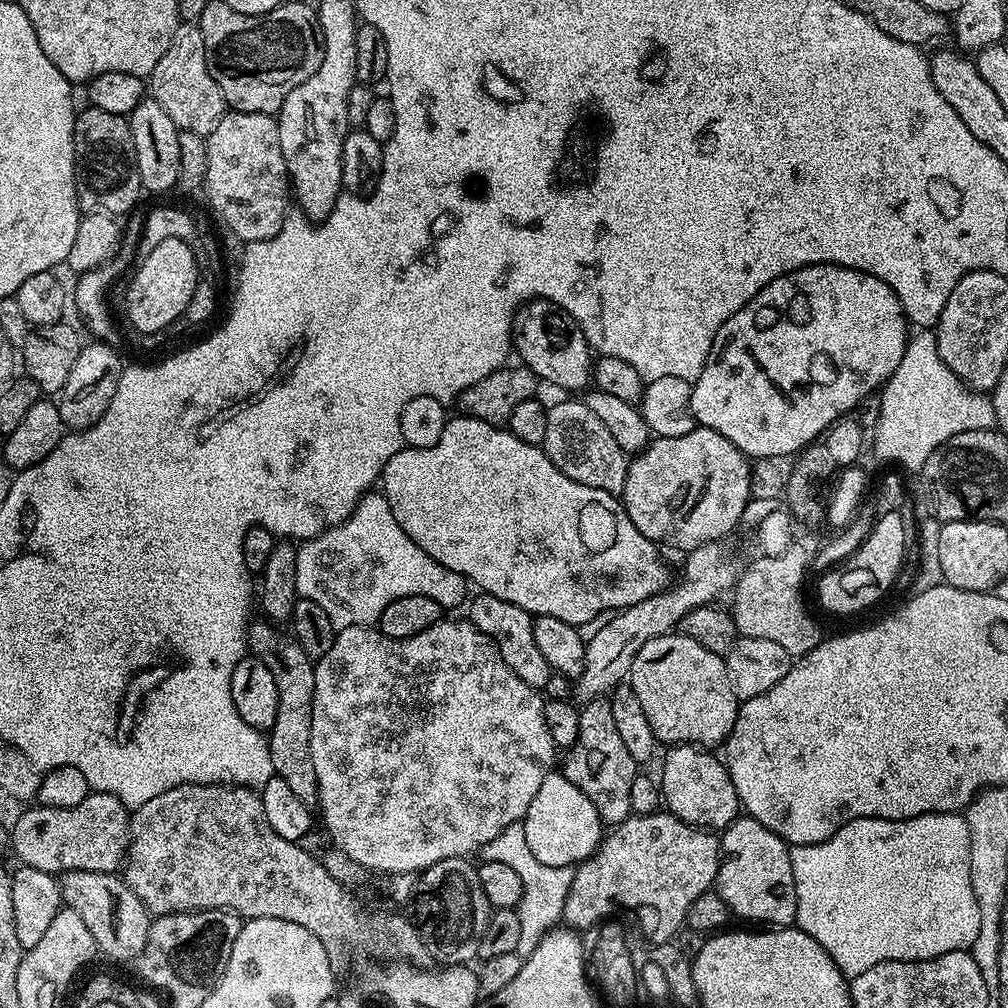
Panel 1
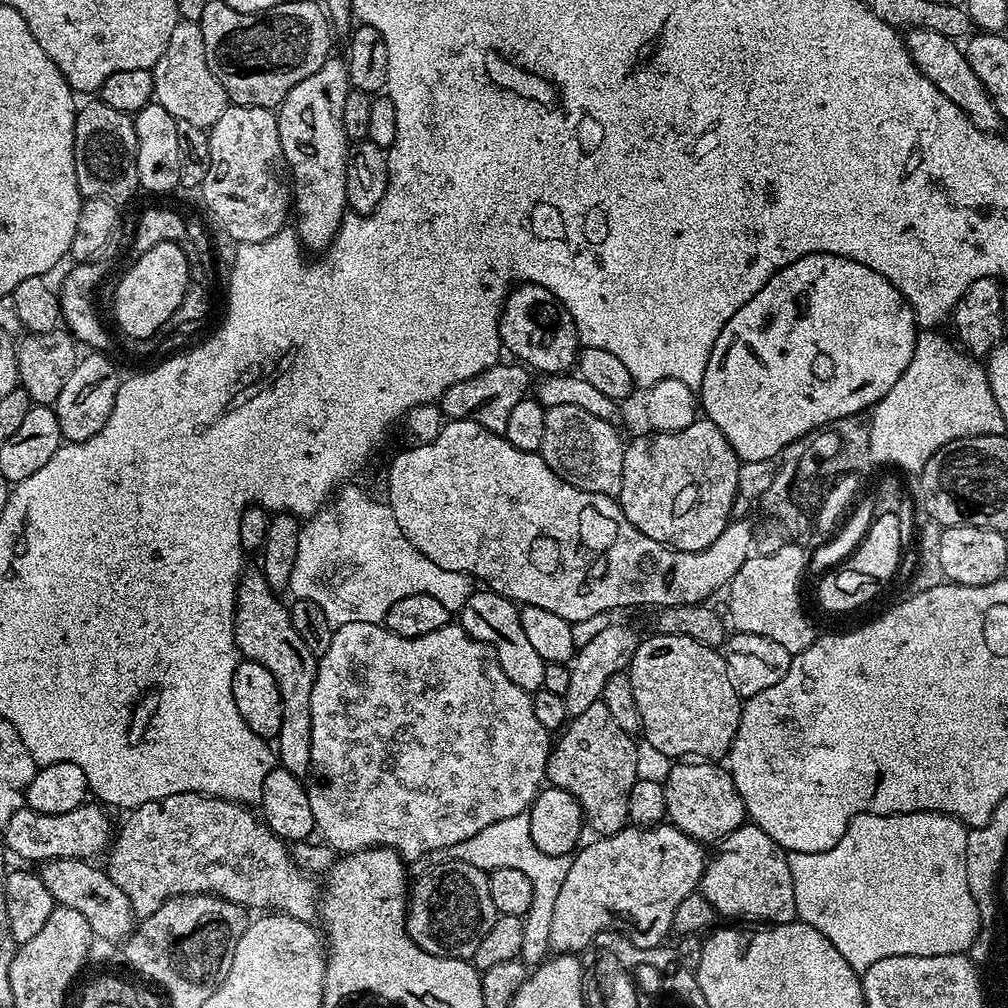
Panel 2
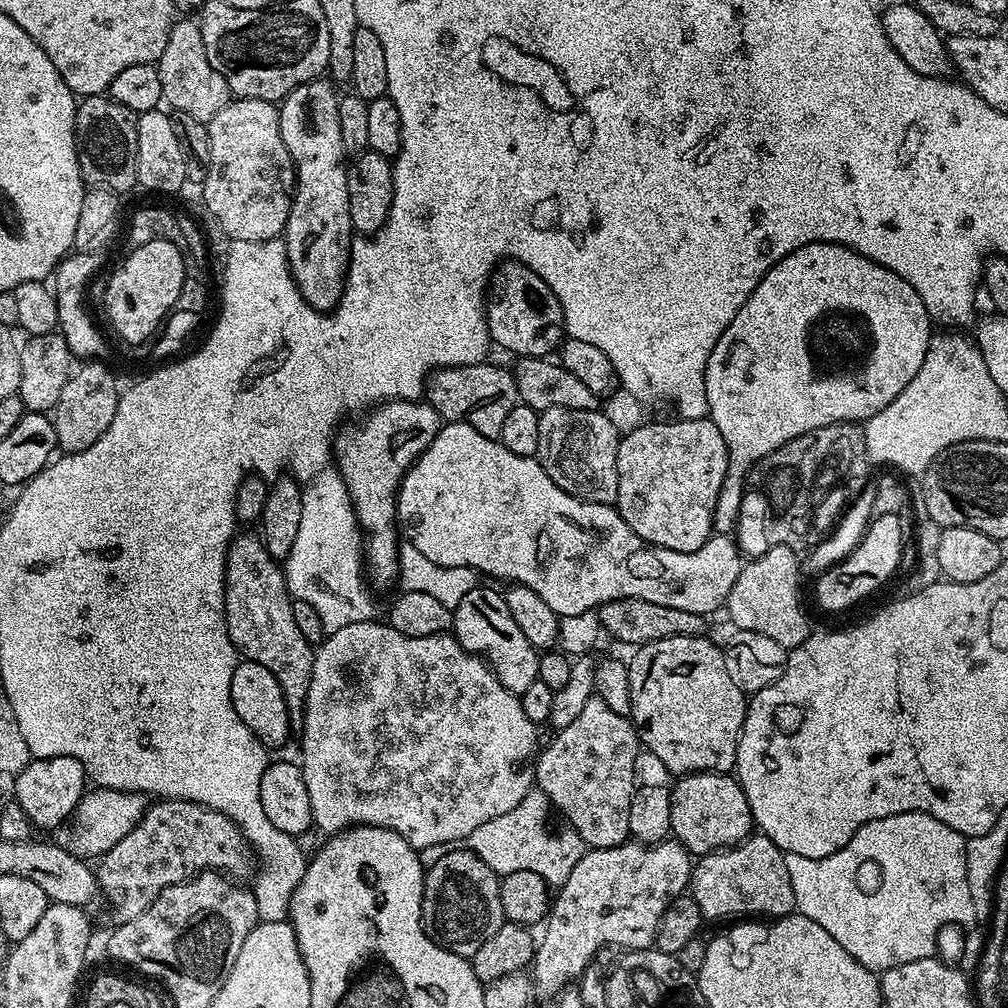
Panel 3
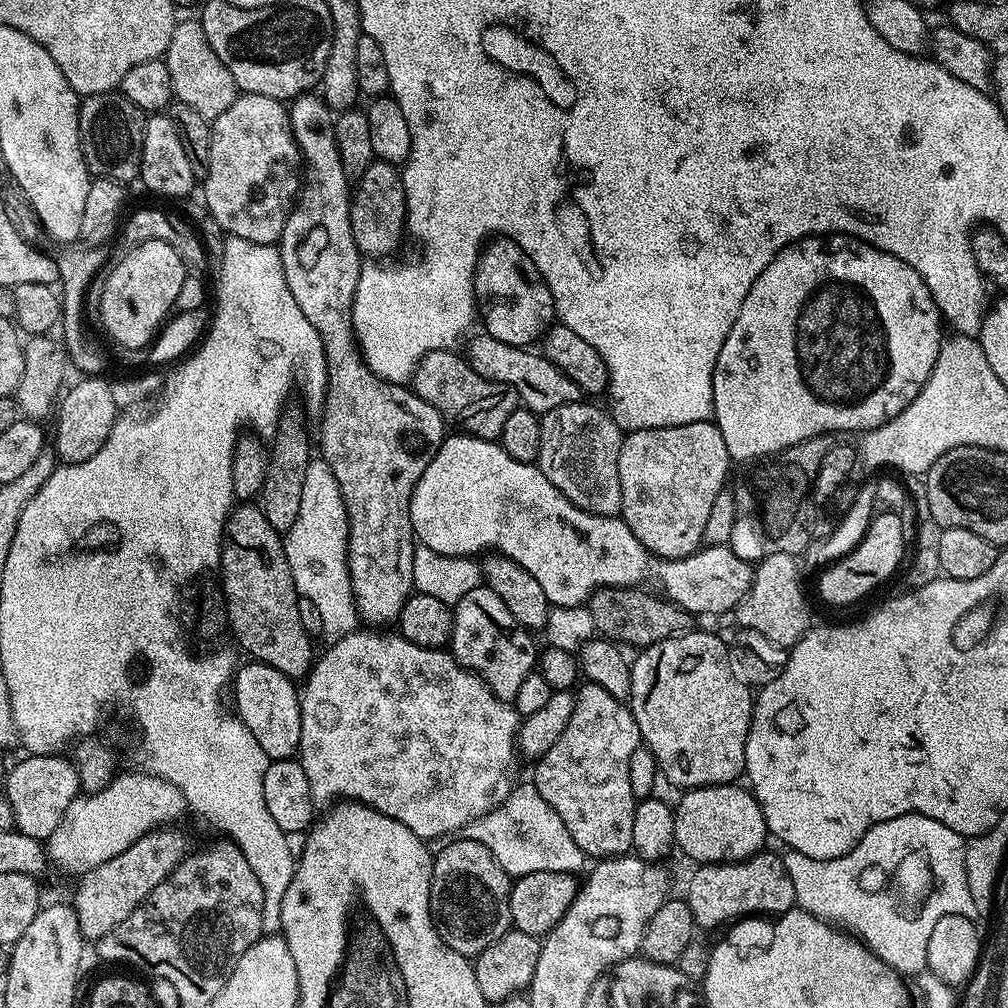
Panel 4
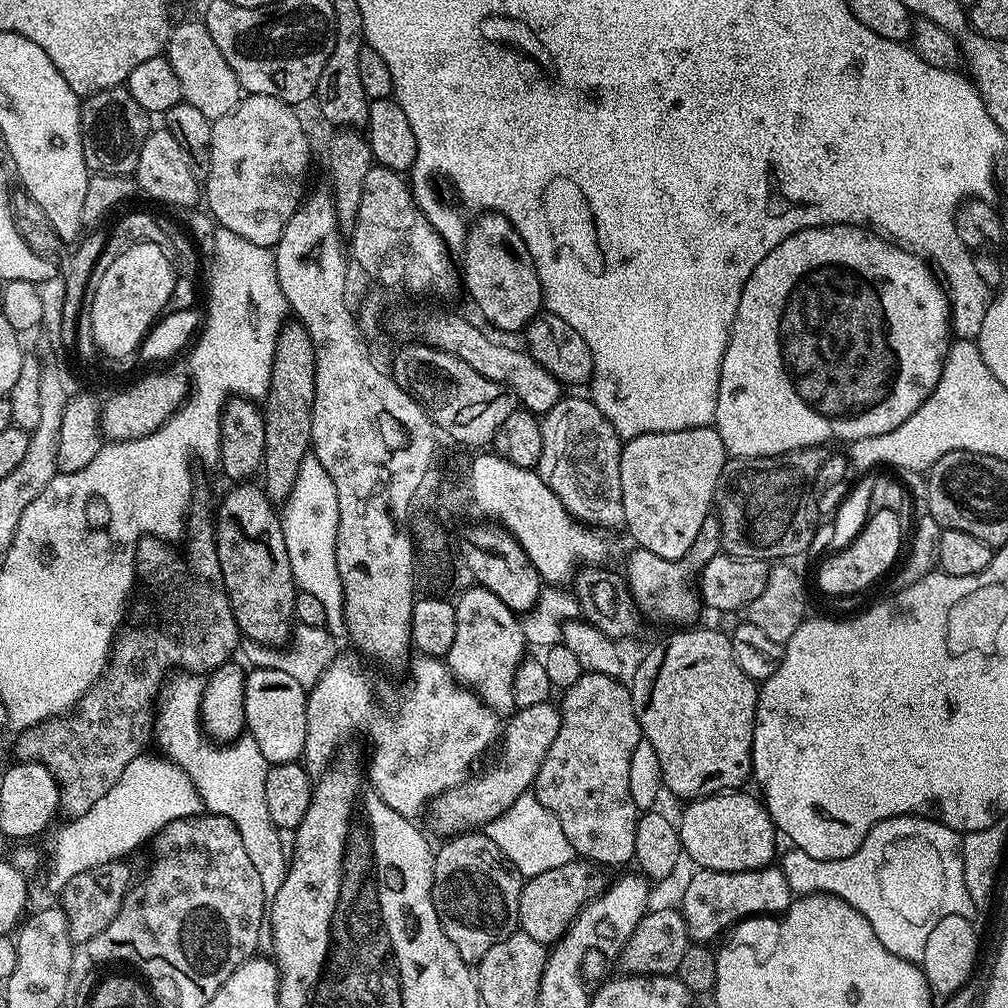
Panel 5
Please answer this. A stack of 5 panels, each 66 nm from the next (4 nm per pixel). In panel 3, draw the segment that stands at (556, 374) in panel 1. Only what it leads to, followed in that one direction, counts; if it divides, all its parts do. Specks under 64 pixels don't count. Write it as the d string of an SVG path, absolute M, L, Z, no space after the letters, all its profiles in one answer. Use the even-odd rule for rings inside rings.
M505 259L490 277L491 288L488 316L486 312L486 336L493 345L496 343L498 347L513 352L516 358L548 358L561 347L562 335L556 328L565 327L565 305L551 284L542 282L542 278L538 278L538 274L526 265Z

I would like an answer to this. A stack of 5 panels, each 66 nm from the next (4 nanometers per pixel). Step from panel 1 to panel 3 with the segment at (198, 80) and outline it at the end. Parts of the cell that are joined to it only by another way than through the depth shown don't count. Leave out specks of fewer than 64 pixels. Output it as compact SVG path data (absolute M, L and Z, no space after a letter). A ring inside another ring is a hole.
M180 18L173 23L158 67L162 78L163 103L169 104L167 107L173 113L190 114L190 118L207 122L230 99L226 78L222 78L222 74L210 66L210 58L206 58L206 46L202 46L202 30L195 19Z

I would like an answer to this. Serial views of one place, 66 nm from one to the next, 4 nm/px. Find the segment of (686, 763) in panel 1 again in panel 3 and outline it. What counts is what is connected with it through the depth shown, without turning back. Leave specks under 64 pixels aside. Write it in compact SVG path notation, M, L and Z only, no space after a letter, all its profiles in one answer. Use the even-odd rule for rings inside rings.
M689 772L687 776L679 777L675 783L676 785L671 785L670 788L672 798L672 805L670 806L670 822L672 823L671 835L674 837L676 843L682 845L693 857L699 858L707 854L707 852L719 852L723 849L731 848L732 845L740 844L742 841L747 840L749 836L753 835L754 825L752 823L750 802L746 802L746 794L742 790L740 781L736 779L735 775L722 772Z

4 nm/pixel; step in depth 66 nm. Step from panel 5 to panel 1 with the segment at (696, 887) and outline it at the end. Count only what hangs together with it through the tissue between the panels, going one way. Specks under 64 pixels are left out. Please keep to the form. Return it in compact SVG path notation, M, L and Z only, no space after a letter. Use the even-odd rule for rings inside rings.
M741 814L723 829L719 841L723 859L714 890L726 902L729 913L744 920L757 920L760 926L795 925L794 870L790 866L789 845L784 839L753 816Z

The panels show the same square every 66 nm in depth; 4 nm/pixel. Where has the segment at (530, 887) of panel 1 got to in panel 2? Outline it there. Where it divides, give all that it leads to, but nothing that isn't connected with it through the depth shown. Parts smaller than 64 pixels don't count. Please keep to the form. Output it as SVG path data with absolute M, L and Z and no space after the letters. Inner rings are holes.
M524 812L511 818L504 818L500 822L491 823L490 826L486 826L485 830L480 830L466 842L430 850L429 853L420 856L418 864L419 867L422 866L421 869L428 871L434 866L444 865L450 861L468 862L470 866L487 872L498 868L521 870L522 874L530 878L532 900L530 910L523 917L524 932L519 959L529 968L542 964L549 951L548 942L555 899L558 898L563 881L567 877L569 859L560 855L546 855L539 850L531 835L529 816Z

